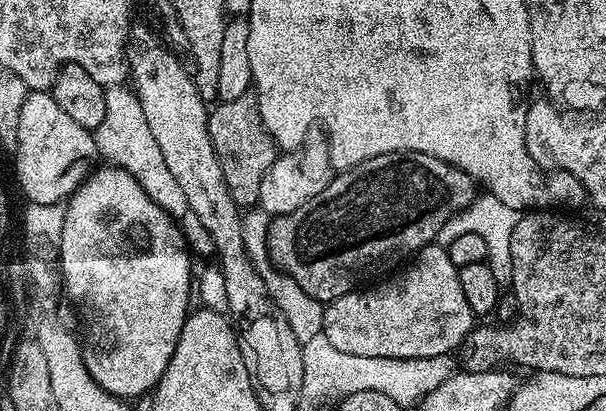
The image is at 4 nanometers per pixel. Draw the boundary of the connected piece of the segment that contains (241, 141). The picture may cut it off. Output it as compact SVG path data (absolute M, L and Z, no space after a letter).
M247 94L215 103L209 109L206 129L212 138L220 170L224 172L224 182L232 194L234 203L242 210L257 205L260 198L260 182L264 182L264 174L268 174L272 162L278 159L280 149L262 124L258 103L254 101L253 95Z

